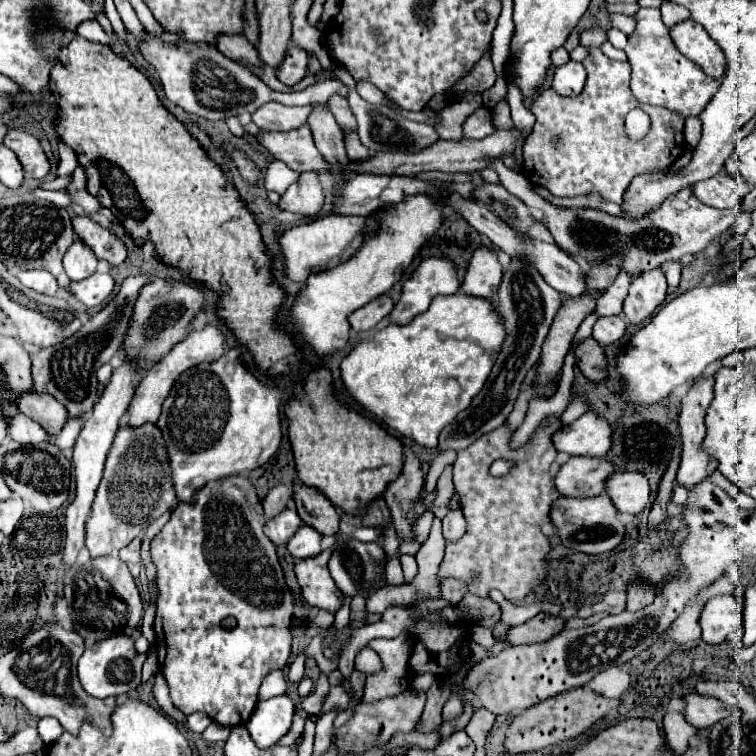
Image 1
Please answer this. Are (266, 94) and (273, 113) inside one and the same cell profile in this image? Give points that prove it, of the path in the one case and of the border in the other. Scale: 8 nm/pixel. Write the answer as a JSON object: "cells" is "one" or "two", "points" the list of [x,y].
{"cells":"two","points":[[249,119],[250,115],[253,115],[260,107],[272,101],[280,102],[280,105],[285,106],[312,106]]}

